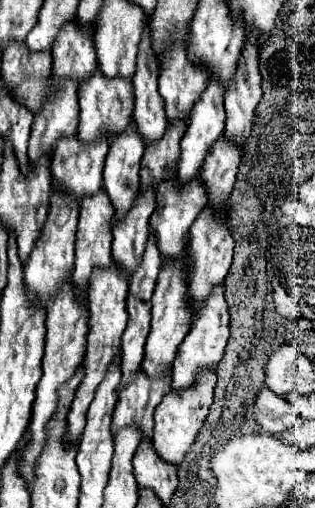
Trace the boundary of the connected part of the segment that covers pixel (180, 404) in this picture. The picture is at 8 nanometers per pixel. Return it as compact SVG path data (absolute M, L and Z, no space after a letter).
M201 371L201 375L197 377L197 383L193 383L193 387L185 387L185 389L173 389L165 395L165 399L161 399L161 403L155 407L155 429L153 429L153 445L159 453L161 459L165 459L167 463L179 465L181 459L185 457L187 449L191 447L191 443L195 441L207 411L213 403L213 389L217 383L217 375L215 371Z

